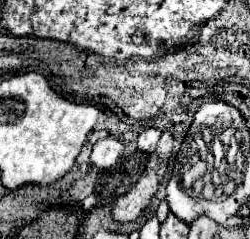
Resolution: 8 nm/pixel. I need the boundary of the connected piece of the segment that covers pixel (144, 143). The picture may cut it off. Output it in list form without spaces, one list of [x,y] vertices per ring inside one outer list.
[[[149,127],[149,129],[145,129],[143,133],[139,133],[139,139],[137,139],[139,149],[145,151],[145,153],[153,153],[155,147],[157,147],[159,137],[161,137],[161,131],[159,131],[157,127]]]

